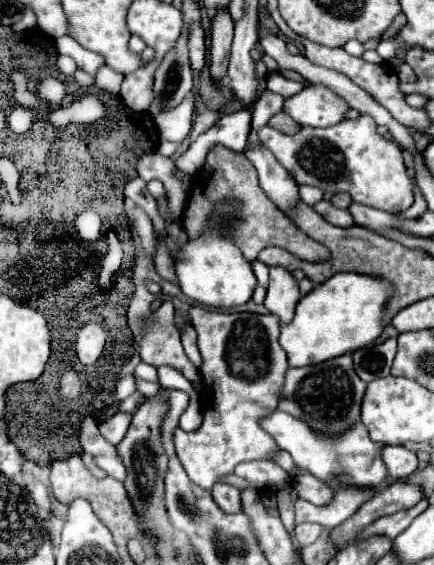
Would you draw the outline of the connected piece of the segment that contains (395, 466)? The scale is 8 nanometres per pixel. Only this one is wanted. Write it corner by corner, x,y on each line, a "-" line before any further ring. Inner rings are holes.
388,445
382,449
382,459
388,467
388,475
394,479
404,479
408,475
412,475
418,467
418,459
414,451
408,451
406,447
398,445

